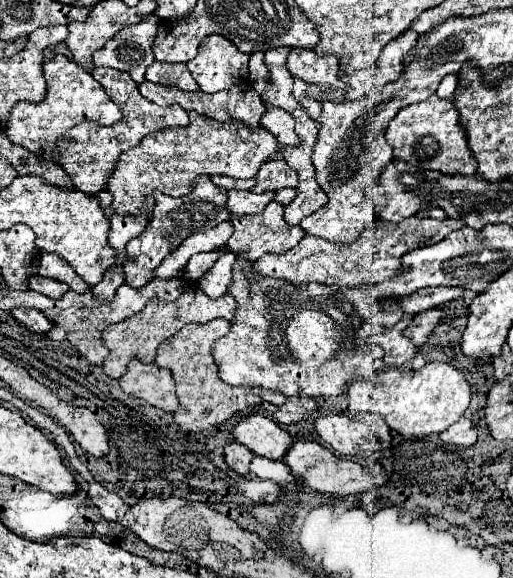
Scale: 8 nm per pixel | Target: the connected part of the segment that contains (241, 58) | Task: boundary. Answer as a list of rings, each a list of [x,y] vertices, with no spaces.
[[[209,35],[201,41],[195,59],[187,63],[201,91],[217,93],[233,85],[247,83],[249,55],[241,53],[221,35]]]

